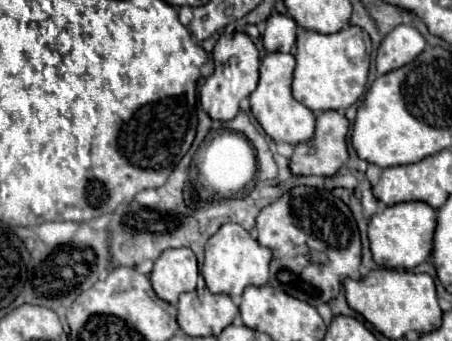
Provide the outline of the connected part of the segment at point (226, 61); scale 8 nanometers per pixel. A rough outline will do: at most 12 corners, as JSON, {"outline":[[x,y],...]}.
{"outline":[[223,33],[199,91],[211,119],[229,121],[259,81],[247,33]]}

